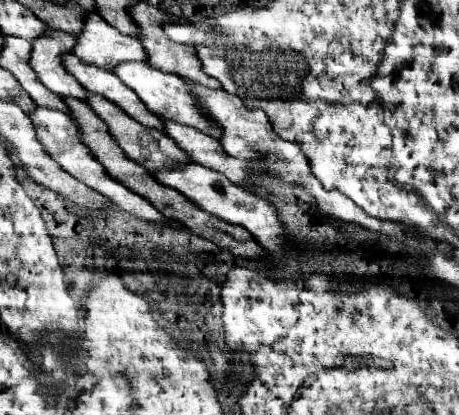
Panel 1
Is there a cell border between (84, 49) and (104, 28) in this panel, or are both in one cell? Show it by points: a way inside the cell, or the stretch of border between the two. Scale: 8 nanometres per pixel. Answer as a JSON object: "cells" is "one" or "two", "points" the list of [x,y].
{"cells":"one","points":[[95,41]]}

